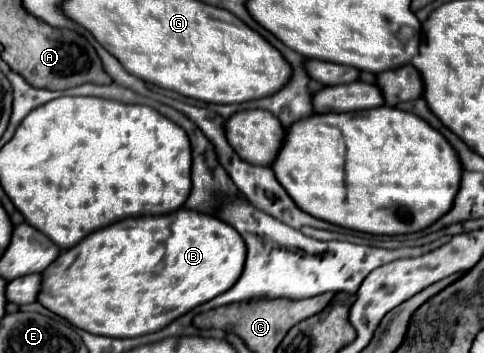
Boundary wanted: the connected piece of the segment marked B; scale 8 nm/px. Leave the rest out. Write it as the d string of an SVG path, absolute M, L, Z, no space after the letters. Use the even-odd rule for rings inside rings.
M178 209L168 215L130 217L90 233L72 249L60 253L46 269L38 301L84 331L110 337L140 337L164 329L186 311L222 295L242 275L244 261L246 243L240 233L216 215Z

